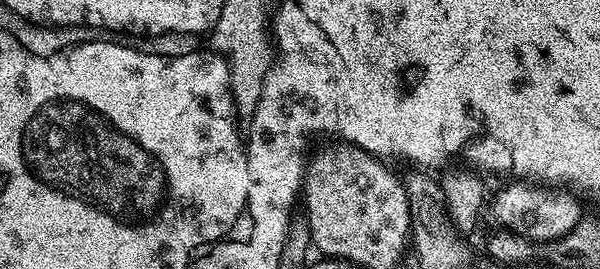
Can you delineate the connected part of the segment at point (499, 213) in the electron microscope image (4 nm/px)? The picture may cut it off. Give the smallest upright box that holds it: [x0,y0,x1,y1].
[487,181,582,245]

